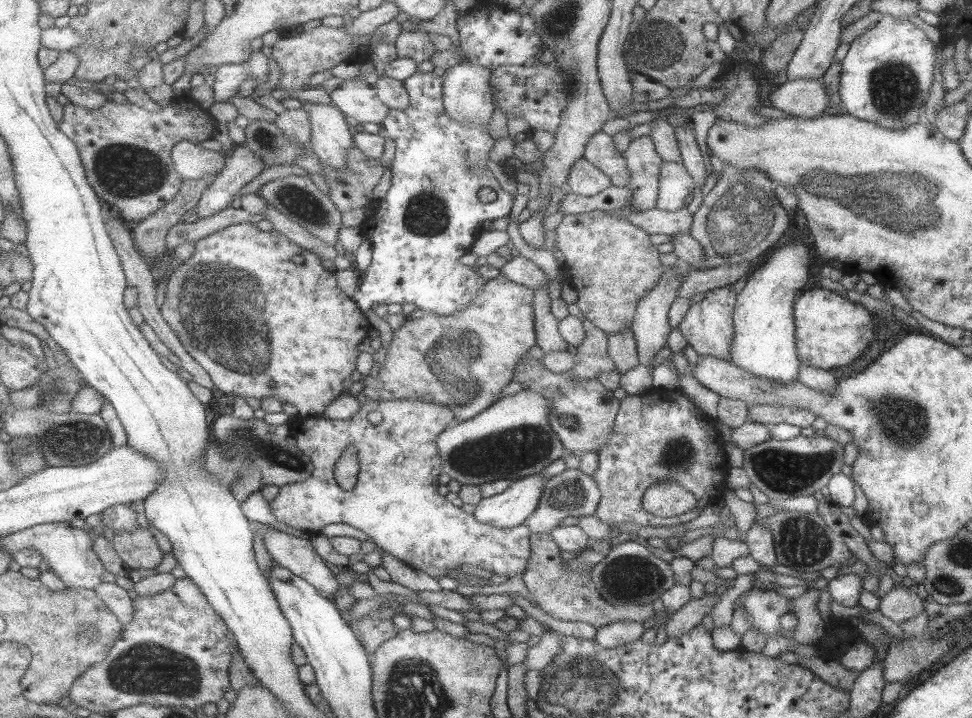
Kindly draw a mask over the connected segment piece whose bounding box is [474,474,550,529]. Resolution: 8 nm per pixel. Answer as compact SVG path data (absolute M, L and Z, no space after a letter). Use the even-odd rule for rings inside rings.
M539 474L517 480L503 494L485 498L474 513L484 524L506 529L522 526L540 506L549 480Z

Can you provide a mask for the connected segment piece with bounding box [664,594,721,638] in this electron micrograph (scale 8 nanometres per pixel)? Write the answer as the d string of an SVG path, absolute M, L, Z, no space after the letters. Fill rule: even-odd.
M705 594L701 598L690 599L682 608L675 610L664 623L668 638L682 636L693 626L702 622L702 618L711 614L711 609L718 604L721 596Z

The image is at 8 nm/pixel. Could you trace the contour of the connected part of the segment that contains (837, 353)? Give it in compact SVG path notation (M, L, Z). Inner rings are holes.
M814 288L805 291L794 303L796 340L798 359L801 366L815 366L820 370L833 372L832 368L848 366L868 348L870 340L876 336L878 323L876 314L848 299L846 295L837 294L826 288Z

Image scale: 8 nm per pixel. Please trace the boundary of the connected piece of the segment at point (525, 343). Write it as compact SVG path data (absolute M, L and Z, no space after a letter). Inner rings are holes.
M502 272L499 276L489 281L483 293L469 308L461 310L454 316L442 316L436 314L430 310L416 309L410 315L407 316L407 323L400 328L400 330L394 331L394 341L388 349L389 354L387 356L384 366L379 368L378 372L373 376L366 376L365 378L365 390L366 396L369 400L402 400L402 398L422 400L422 402L434 402L434 404L442 404L442 406L448 406L452 410L455 410L457 421L451 424L450 429L457 424L462 424L472 418L479 417L480 414L490 408L492 405L500 402L501 399L497 399L502 390L506 388L512 381L516 381L516 368L520 362L524 362L524 358L529 356L530 348L534 348L536 344L539 344L539 334L537 331L536 311L535 311L535 290L528 285L523 285L514 282L506 273Z

